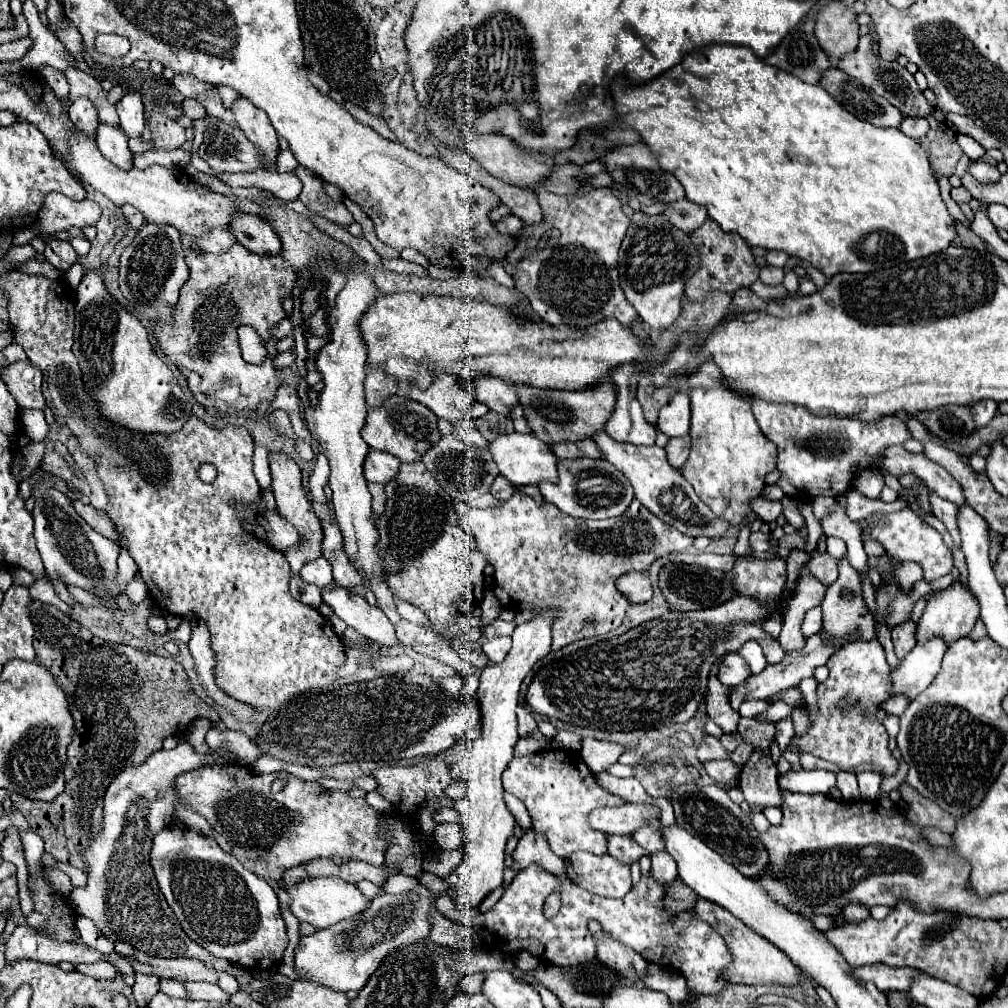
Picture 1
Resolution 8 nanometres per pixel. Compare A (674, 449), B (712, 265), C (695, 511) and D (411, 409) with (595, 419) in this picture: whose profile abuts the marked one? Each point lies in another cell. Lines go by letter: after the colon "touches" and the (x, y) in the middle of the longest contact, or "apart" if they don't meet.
A: apart
B: apart
C: touches (596, 433)
D: apart

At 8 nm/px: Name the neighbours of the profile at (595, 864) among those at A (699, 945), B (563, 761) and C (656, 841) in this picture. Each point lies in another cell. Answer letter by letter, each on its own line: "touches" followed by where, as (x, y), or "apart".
A: touches (593, 893)
B: touches (587, 852)
C: apart

